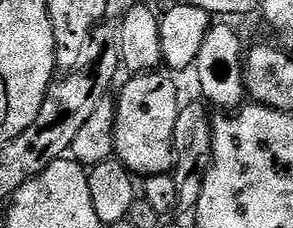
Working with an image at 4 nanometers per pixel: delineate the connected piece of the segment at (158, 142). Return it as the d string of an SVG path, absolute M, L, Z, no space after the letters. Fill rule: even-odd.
M149 72L129 77L129 82L120 90L120 98L116 103L116 152L115 157L133 175L167 174L173 169L174 124L178 124L178 116L182 109L180 94L176 91L176 82L164 72Z

